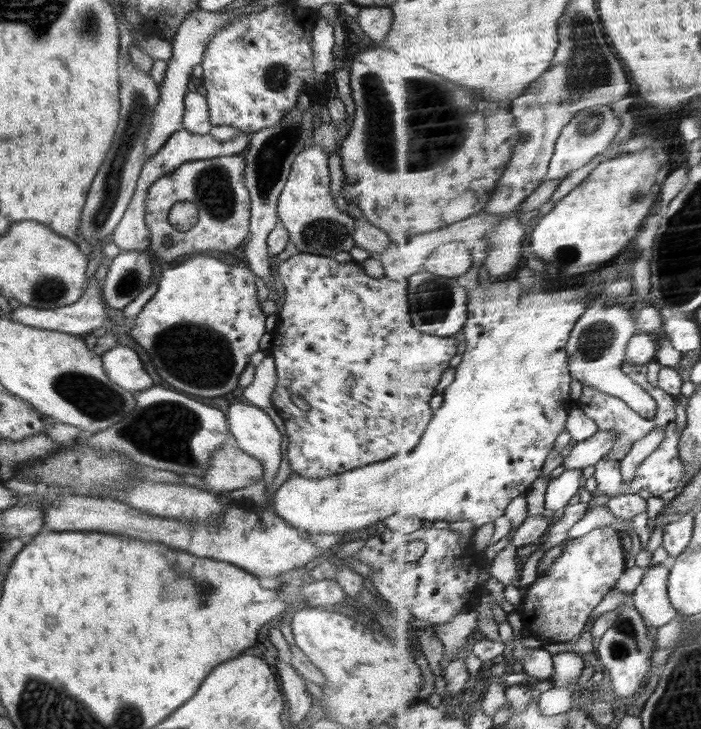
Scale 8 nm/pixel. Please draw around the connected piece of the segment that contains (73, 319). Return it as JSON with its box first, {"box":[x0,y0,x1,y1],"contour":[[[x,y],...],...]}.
{"box":[6,277,114,336],"contour":[[[92,277],[87,289],[84,291],[84,294],[76,302],[74,302],[74,304],[54,310],[40,310],[33,306],[14,304],[7,306],[6,315],[10,320],[19,322],[20,324],[25,324],[26,326],[85,336],[86,334],[91,334],[97,328],[102,328],[102,326],[110,330],[112,324],[114,324],[112,320],[108,318],[104,305],[105,302],[102,299],[101,284],[97,282],[95,277]]]}

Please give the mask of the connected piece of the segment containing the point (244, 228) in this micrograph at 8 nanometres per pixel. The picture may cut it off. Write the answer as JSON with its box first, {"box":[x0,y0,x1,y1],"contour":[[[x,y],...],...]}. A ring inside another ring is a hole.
{"box":[145,155,251,263],"contour":[[[239,155],[219,156],[206,160],[188,161],[181,164],[173,173],[158,178],[149,187],[145,202],[145,223],[150,231],[150,244],[147,252],[160,261],[170,263],[178,256],[206,255],[209,250],[218,250],[221,254],[232,253],[240,248],[249,235],[249,218],[251,217],[251,198],[245,185],[244,158]],[[176,202],[192,202],[199,212],[198,222],[189,231],[179,231],[170,226],[168,213]]]}

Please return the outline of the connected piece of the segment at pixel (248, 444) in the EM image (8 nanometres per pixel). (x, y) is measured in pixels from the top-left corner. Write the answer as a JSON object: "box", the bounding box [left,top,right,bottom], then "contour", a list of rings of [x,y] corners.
{"box":[227,402,282,486],"contour":[[[238,402],[230,404],[227,410],[227,421],[230,434],[237,440],[239,447],[254,458],[257,458],[262,463],[264,470],[263,478],[261,479],[266,486],[272,485],[276,474],[280,467],[282,454],[280,453],[280,444],[282,444],[282,434],[278,431],[272,418],[257,406]]]}

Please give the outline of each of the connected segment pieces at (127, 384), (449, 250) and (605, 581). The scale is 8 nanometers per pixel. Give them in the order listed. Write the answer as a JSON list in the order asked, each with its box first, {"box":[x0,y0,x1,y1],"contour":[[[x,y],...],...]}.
[{"box":[101,344,154,392],"contour":[[[117,344],[114,348],[103,352],[101,359],[106,376],[130,392],[146,390],[154,385],[140,357],[130,347]]]},{"box":[424,242,474,278],"contour":[[[450,242],[432,253],[424,270],[442,277],[458,278],[474,268],[471,244]]]},{"box":[522,526,626,648],"contour":[[[605,526],[597,528],[593,532],[580,538],[572,539],[562,550],[562,556],[556,564],[542,577],[531,584],[524,591],[524,605],[522,613],[523,627],[527,628],[532,636],[546,641],[553,647],[559,648],[561,644],[570,642],[572,638],[582,635],[582,630],[592,616],[592,612],[602,604],[602,600],[617,588],[618,581],[621,580],[626,568],[626,554],[624,554],[624,544],[620,538],[619,531],[615,526]]]}]

